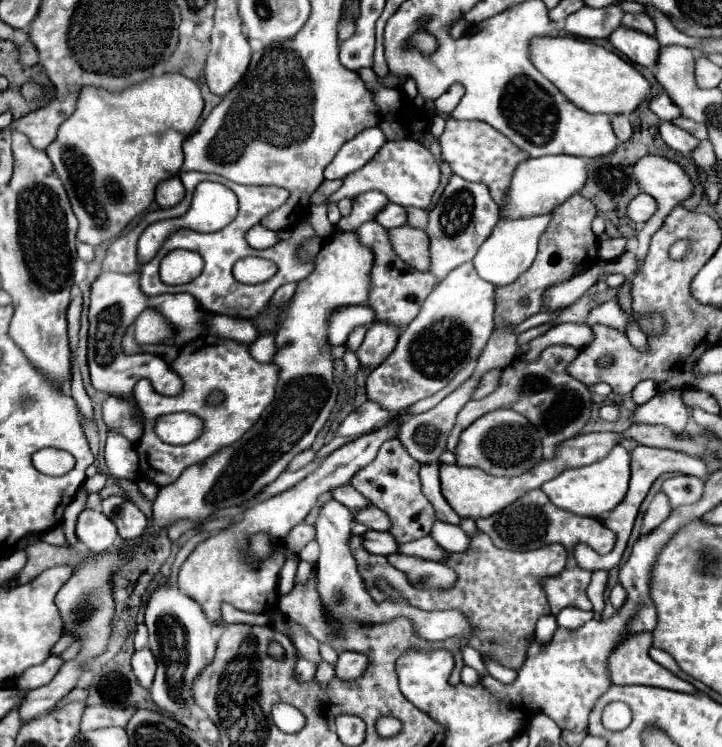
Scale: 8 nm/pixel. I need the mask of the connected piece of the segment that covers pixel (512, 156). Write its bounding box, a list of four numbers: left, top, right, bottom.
[439,114,531,206]

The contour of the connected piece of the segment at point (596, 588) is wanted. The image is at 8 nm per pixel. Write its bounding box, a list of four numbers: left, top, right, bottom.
[587,570,607,612]

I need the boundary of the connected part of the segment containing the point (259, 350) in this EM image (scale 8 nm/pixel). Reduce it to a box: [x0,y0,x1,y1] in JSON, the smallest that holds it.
[249,334,277,362]

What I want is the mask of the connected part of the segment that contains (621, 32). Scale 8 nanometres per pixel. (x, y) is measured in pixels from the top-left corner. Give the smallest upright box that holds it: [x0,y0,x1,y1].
[609,26,659,68]

